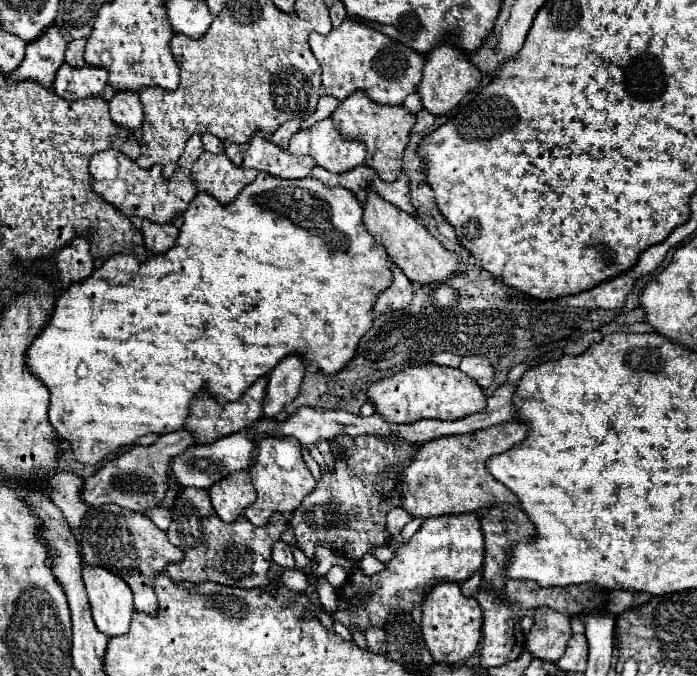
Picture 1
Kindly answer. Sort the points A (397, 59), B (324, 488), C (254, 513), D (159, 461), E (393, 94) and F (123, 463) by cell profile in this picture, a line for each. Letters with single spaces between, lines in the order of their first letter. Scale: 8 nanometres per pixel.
A E
B
C
D F

